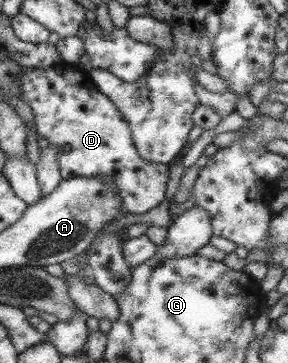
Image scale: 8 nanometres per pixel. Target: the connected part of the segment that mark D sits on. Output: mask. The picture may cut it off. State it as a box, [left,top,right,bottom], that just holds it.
[17,62,168,214]

